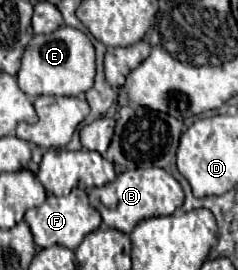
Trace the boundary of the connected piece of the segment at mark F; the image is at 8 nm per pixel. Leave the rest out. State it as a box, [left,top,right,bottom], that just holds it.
[25,189,101,249]

